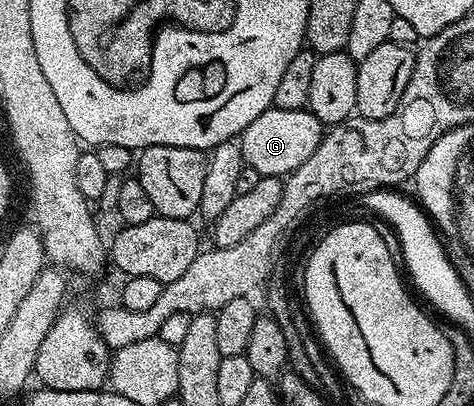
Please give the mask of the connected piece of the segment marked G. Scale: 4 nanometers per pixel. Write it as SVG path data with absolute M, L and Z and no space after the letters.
M270 107L258 114L250 126L246 126L246 130L238 137L238 143L245 165L258 170L260 177L287 178L294 170L298 170L298 166L302 166L302 162L306 162L306 158L310 158L310 154L314 154L314 150L318 150L325 131L325 125L307 108L282 110Z

